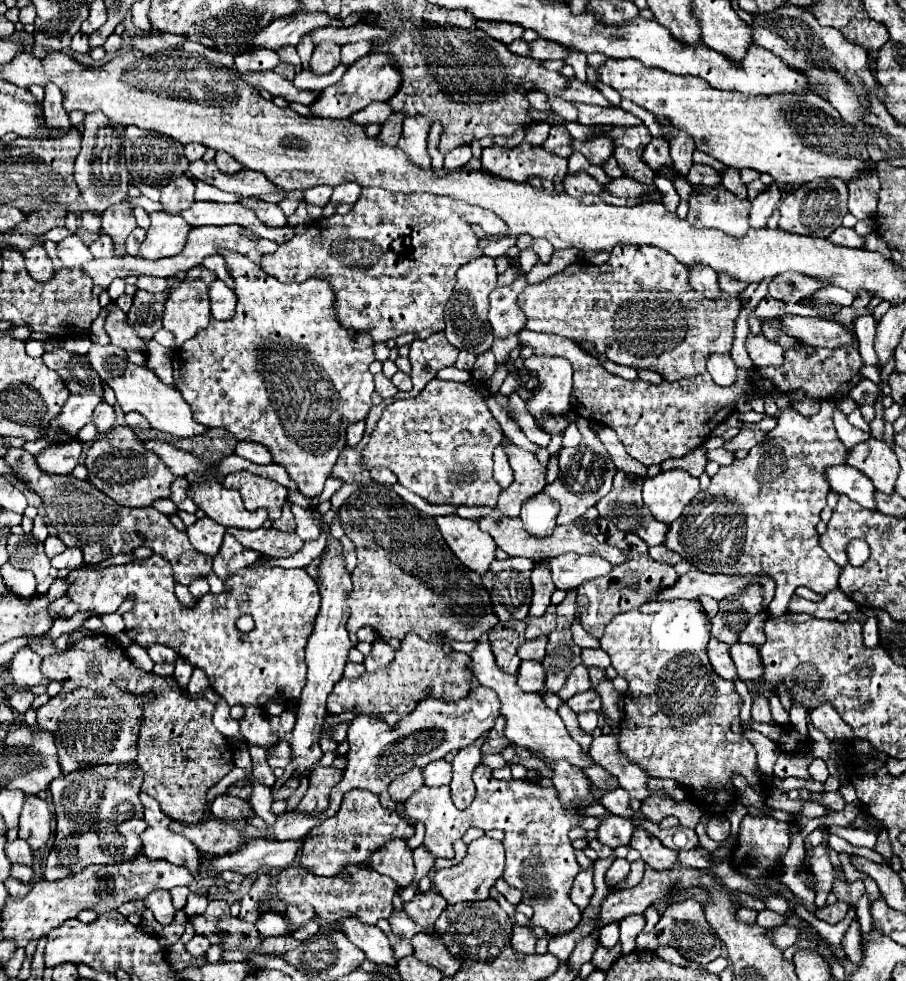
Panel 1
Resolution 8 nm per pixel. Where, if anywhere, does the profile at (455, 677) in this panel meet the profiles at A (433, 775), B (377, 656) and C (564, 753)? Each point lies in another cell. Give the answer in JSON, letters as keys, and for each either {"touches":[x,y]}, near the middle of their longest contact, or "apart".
{"A":"apart","B":{"touches":[383,667]},"C":{"touches":[470,665]}}

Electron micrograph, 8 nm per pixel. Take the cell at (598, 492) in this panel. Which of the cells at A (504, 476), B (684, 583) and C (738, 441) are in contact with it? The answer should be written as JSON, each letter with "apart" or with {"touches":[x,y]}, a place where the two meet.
{"A":"apart","B":"apart","C":"apart"}

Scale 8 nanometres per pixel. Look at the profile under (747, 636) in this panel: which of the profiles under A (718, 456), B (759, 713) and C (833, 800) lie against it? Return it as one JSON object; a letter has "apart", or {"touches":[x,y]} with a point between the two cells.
{"A":"apart","B":"apart","C":"apart"}

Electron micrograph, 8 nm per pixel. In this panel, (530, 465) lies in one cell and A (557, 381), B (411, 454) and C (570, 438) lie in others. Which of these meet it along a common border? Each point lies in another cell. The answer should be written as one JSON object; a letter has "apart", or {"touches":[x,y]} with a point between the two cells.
{"A":"apart","B":{"touches":[497,498]},"C":"apart"}

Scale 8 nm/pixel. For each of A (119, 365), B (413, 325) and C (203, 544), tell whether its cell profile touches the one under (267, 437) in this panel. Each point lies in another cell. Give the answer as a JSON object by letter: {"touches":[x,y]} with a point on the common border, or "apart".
{"A":{"touches":[190,407]},"B":{"touches":[332,303]},"C":"apart"}

